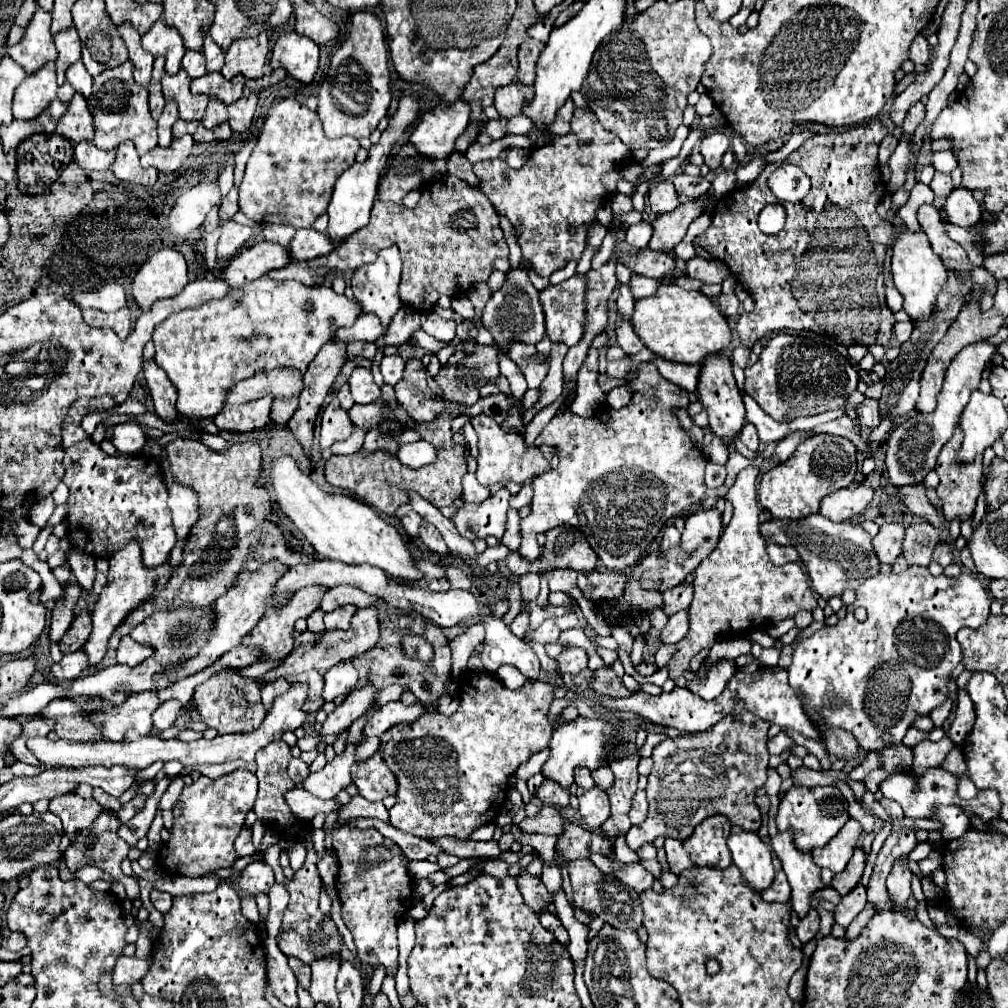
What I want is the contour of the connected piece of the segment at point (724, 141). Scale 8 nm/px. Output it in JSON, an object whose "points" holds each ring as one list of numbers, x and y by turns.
{"points":[[711,131,701,139,701,155,705,157,705,165,709,169,717,169,725,151,729,149,729,137,721,131]]}

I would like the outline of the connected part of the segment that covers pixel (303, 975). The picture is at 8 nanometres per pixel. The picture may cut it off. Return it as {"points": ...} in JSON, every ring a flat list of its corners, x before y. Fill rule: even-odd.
{"points":[[289,959,289,967,293,969,293,973,297,975,297,981,303,989,309,987,309,979,311,979,311,969,309,965,305,965,301,959]]}

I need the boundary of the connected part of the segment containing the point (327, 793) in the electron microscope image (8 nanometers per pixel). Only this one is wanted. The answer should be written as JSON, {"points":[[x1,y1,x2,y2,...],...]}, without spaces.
{"points":[[361,735,361,739,357,743,349,743,345,745,343,755,335,755,333,761,329,761,321,771,311,773,305,781,303,787,313,793,315,797,321,799,335,799,341,789,345,789,347,785,353,783,351,779,351,767,355,765,355,753,357,747,365,741,365,735]]}

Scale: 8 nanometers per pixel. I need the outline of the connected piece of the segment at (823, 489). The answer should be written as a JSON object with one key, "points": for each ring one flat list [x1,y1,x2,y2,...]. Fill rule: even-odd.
{"points":[[819,433,811,439,805,439,795,449,791,459,777,467,771,467,761,475,759,503,775,519,803,519,813,513,819,513,819,503,823,501,823,497,831,495,837,489,849,487,853,483,855,471,857,461,853,443,839,435]]}

